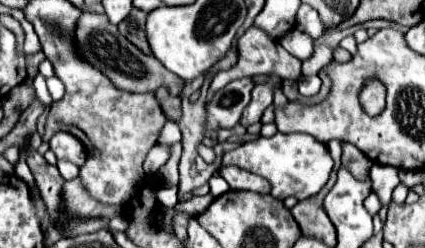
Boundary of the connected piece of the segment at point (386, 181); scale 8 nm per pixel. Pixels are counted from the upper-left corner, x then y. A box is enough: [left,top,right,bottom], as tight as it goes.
[371,163,399,223]

